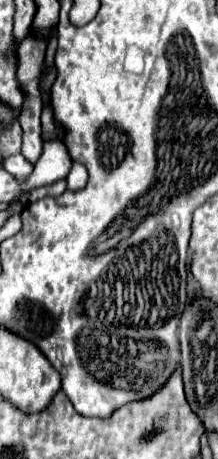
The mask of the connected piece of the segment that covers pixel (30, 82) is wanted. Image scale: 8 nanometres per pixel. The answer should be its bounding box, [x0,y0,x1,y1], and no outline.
[18,35,48,97]

